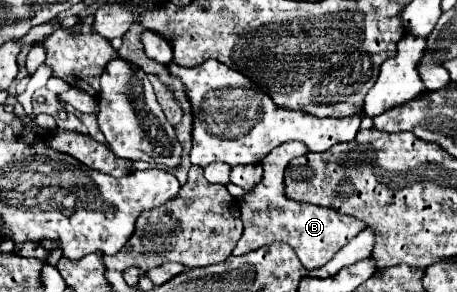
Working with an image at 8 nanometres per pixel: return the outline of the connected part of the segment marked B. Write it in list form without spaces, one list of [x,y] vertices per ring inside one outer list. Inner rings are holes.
[[[298,141],[282,143],[282,147],[276,147],[270,155],[264,159],[264,179],[256,185],[252,193],[246,193],[246,197],[240,201],[242,221],[244,221],[244,233],[240,241],[236,243],[232,255],[246,255],[250,251],[256,251],[258,247],[266,247],[272,241],[288,243],[294,253],[298,255],[300,263],[308,269],[320,269],[326,265],[352,237],[356,237],[360,231],[366,229],[366,225],[360,219],[354,219],[350,215],[342,215],[328,207],[308,205],[292,201],[284,195],[284,169],[286,163],[290,163],[294,157],[306,155],[308,147]]]

